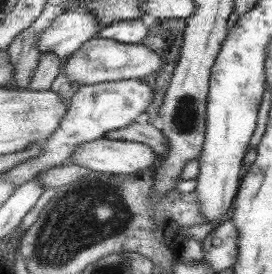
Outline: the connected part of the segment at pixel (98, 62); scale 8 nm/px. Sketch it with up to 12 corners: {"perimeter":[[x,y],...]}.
{"perimeter":[[92,38],[61,73],[82,85],[144,79],[160,57],[142,44]]}

